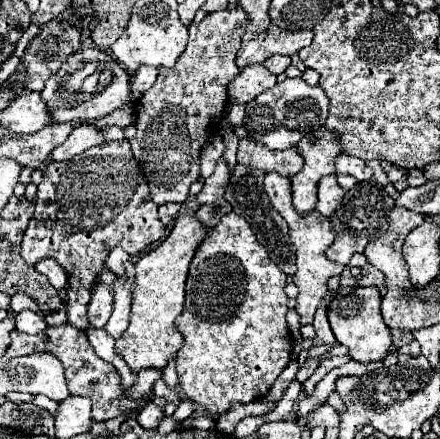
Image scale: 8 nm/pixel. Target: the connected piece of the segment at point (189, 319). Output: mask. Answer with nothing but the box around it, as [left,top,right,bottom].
[175,212,293,416]

